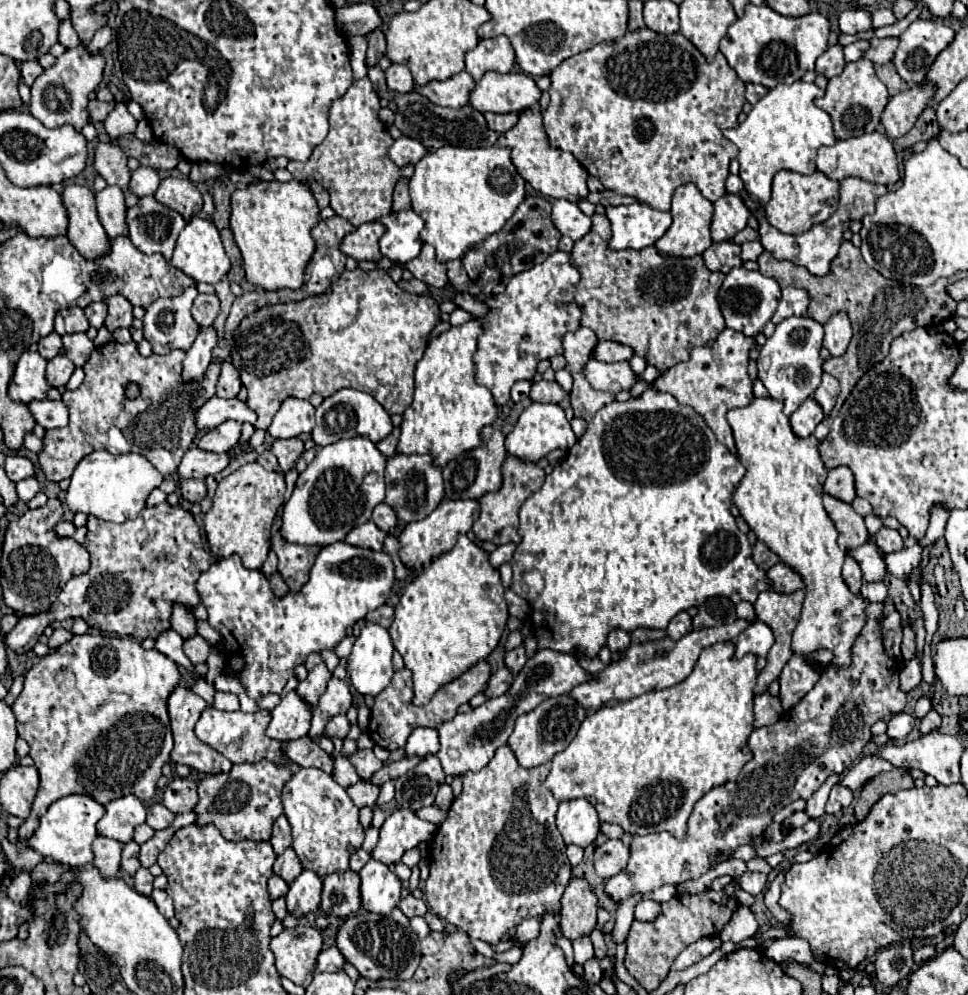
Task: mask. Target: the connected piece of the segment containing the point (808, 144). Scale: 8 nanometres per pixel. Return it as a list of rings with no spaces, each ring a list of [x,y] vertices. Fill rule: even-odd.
[[[796,81],[792,85],[778,85],[770,89],[748,113],[746,121],[736,129],[726,129],[724,135],[740,149],[740,179],[750,199],[758,203],[770,201],[770,187],[774,173],[786,169],[802,175],[816,171],[816,151],[836,143],[830,115],[814,105],[814,97],[824,95],[814,83]]]

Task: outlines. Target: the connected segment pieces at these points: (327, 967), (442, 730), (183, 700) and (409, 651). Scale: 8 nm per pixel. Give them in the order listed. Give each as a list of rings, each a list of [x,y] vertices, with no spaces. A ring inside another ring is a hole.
[[[328,947],[318,955],[318,965],[316,965],[316,973],[320,971],[340,971],[344,969],[344,955],[338,951],[338,947]]]
[[[540,649],[536,655],[532,655],[524,669],[514,677],[508,691],[496,699],[488,699],[484,705],[472,709],[470,713],[460,713],[454,719],[442,723],[438,727],[440,735],[440,751],[434,753],[446,775],[464,775],[468,771],[480,771],[488,761],[494,757],[494,751],[502,745],[506,745],[514,721],[518,715],[524,715],[538,707],[548,697],[558,697],[564,693],[570,693],[576,685],[594,679],[586,669],[580,667],[578,659],[570,653],[560,653],[552,649]]]
[[[176,687],[170,697],[168,697],[168,715],[170,715],[170,727],[172,727],[172,737],[174,737],[174,749],[170,753],[172,761],[174,763],[182,763],[182,765],[188,765],[196,771],[202,771],[202,773],[208,773],[208,775],[214,775],[214,773],[226,773],[232,769],[232,763],[220,755],[218,751],[214,751],[212,747],[200,743],[194,735],[194,725],[196,721],[200,719],[202,711],[208,707],[208,703],[198,697],[196,693],[192,693],[190,689],[186,687]]]
[[[458,535],[454,549],[436,557],[430,567],[408,583],[390,627],[394,647],[412,671],[414,703],[426,705],[432,695],[474,663],[484,661],[500,643],[506,629],[508,605],[498,569],[490,567],[488,551],[466,535]]]

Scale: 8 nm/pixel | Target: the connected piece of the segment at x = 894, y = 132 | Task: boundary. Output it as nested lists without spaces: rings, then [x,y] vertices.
[[[918,85],[914,89],[908,89],[904,93],[898,93],[888,99],[888,105],[884,107],[880,115],[880,123],[884,127],[884,133],[890,141],[906,135],[918,115],[924,111],[928,101],[934,95],[932,85]]]

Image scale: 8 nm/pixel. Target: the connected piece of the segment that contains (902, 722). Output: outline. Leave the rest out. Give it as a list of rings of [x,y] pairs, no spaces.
[[[898,713],[894,715],[890,721],[888,721],[888,729],[886,729],[886,735],[894,741],[900,741],[900,739],[906,739],[906,735],[914,729],[914,717],[908,715],[908,713]]]

